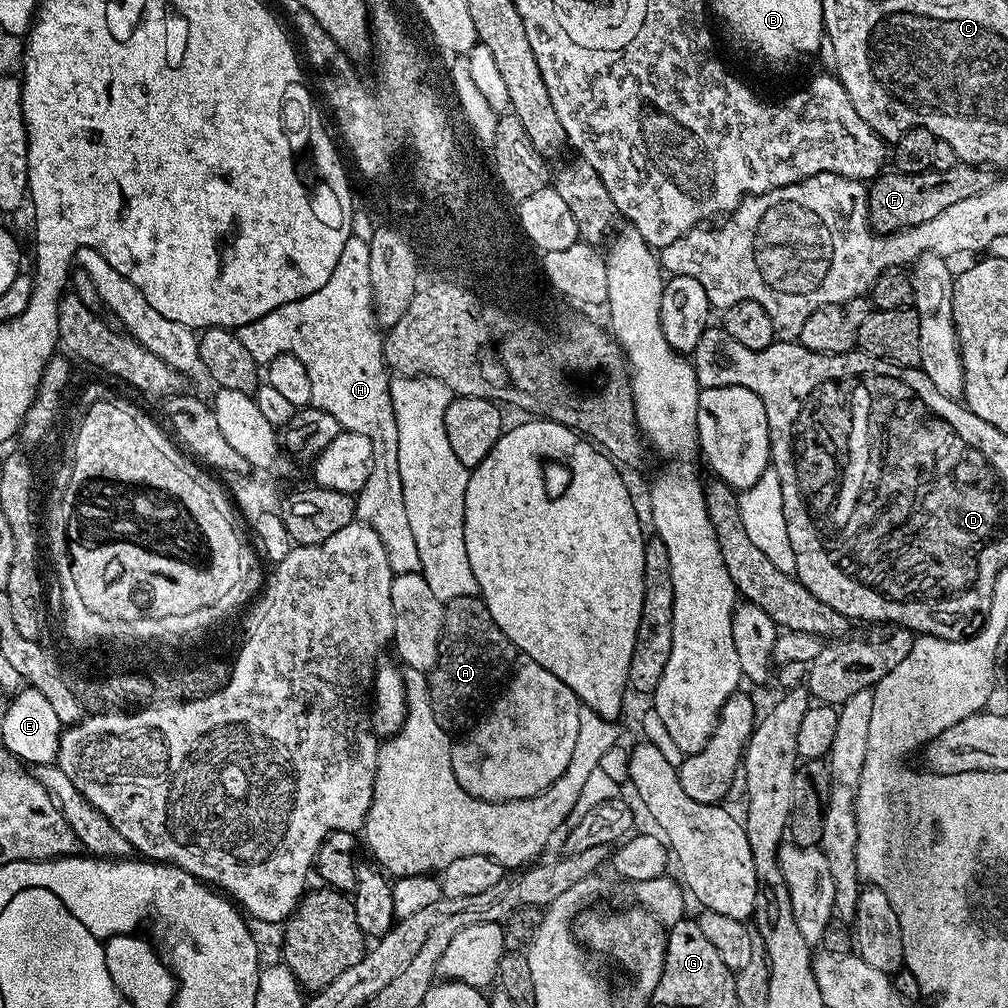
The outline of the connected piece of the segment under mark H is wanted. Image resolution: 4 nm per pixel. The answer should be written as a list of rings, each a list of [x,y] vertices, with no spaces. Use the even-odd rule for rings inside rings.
[[[354,235],[348,239],[342,250],[342,258],[338,258],[334,266],[334,274],[330,274],[322,290],[314,290],[314,294],[306,298],[286,302],[264,316],[259,316],[254,322],[246,322],[241,328],[235,329],[235,333],[238,342],[246,346],[250,358],[254,358],[257,366],[268,365],[283,352],[294,354],[294,358],[298,358],[298,362],[306,366],[306,374],[310,374],[311,407],[326,410],[326,414],[334,414],[343,431],[370,438],[372,473],[370,478],[366,478],[360,491],[355,493],[356,520],[370,526],[370,530],[374,530],[374,534],[382,538],[392,573],[402,575],[419,572],[418,542],[414,542],[414,534],[410,531],[406,498],[402,498],[402,474],[398,474],[398,422],[394,418],[394,406],[390,402],[390,369],[384,363],[382,332],[377,327],[376,311],[372,308],[368,241]]]

